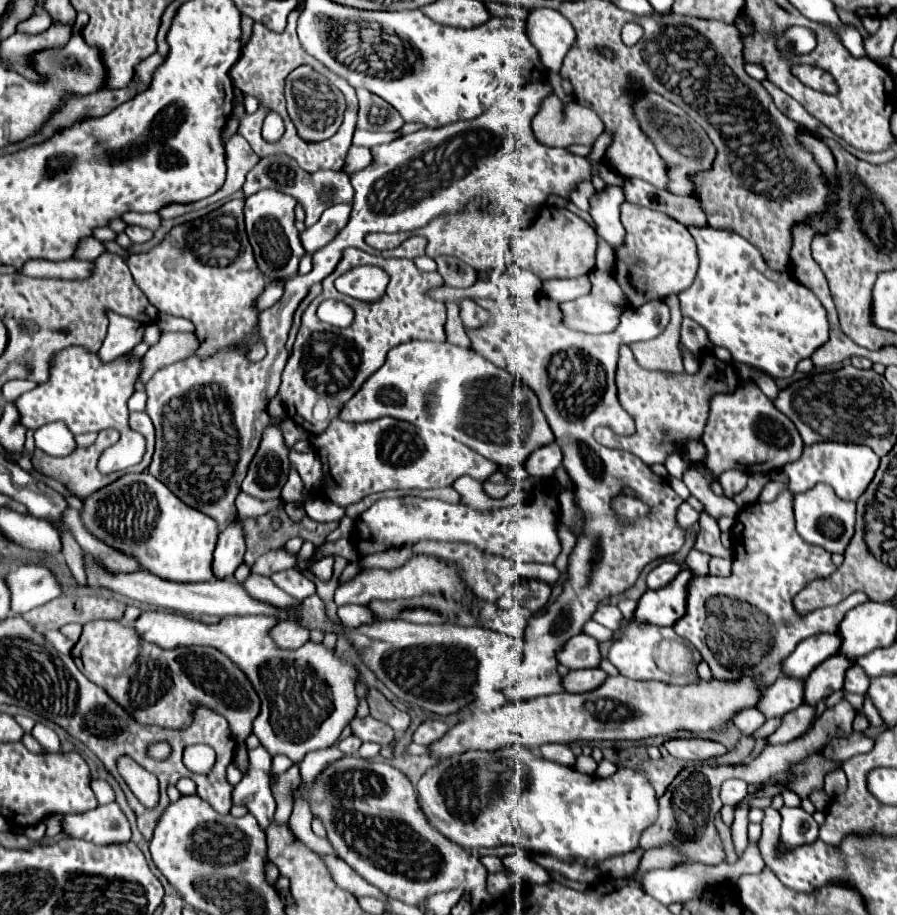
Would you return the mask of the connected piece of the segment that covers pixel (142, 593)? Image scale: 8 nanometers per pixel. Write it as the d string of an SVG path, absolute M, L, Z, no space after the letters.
M84 555L84 567L86 567L86 575L88 575L90 583L96 583L96 587L110 589L114 593L120 593L124 597L130 597L134 601L148 603L148 605L154 605L154 607L164 607L164 609L182 611L182 613L190 613L190 615L218 615L218 617L226 617L226 615L280 613L280 621L288 617L284 609L278 609L278 607L274 607L270 603L252 599L232 579L224 579L224 581L216 581L214 579L214 581L206 581L206 583L182 583L180 585L180 583L174 583L174 581L164 581L164 579L152 575L150 571L142 571L142 569L134 571L134 573L112 573L90 555Z

